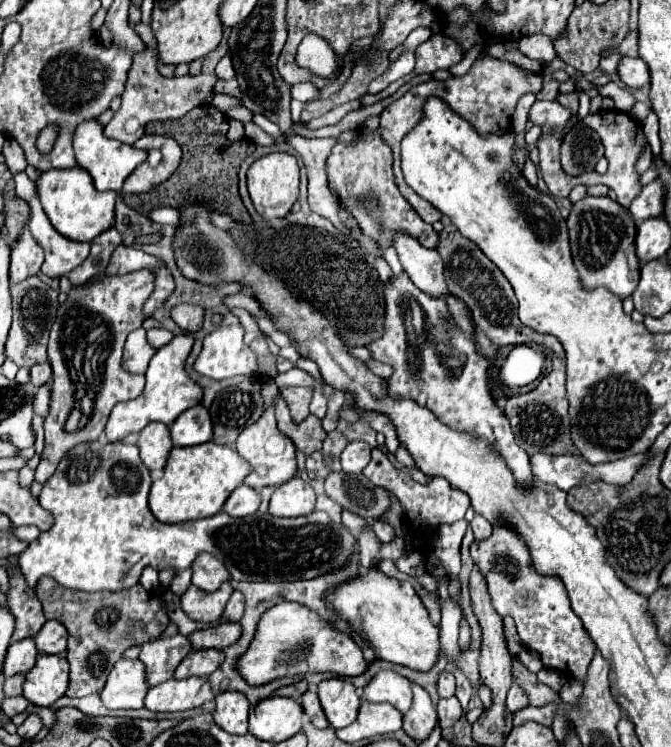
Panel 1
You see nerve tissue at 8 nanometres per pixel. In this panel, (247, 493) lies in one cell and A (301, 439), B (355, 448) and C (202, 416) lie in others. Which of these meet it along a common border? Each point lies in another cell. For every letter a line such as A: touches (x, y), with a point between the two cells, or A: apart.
A: apart
B: apart
C: apart

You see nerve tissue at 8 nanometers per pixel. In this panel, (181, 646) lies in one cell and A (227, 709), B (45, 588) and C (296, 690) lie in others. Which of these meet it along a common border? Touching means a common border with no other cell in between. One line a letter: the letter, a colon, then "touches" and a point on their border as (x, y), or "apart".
A: apart
B: touches (151, 640)
C: apart

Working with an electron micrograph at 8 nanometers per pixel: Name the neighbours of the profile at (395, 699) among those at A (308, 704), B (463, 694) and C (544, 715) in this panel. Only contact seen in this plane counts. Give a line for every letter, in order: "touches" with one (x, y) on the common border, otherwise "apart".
A: apart
B: apart
C: apart

